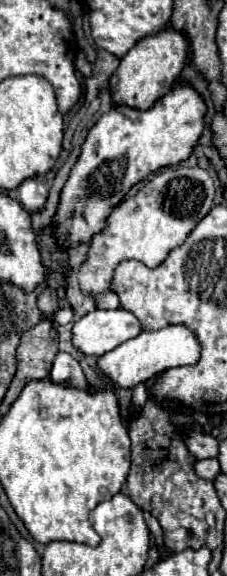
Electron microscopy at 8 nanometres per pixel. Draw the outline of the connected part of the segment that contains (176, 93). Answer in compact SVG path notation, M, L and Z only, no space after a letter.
M175 82L173 88L161 96L149 110L137 110L131 106L119 106L115 104L109 112L105 112L97 124L89 130L87 140L81 148L77 164L71 168L69 180L61 192L59 210L57 210L57 240L61 246L69 248L79 242L89 242L93 234L101 232L105 228L105 220L115 204L119 204L129 188L137 184L139 180L147 178L151 172L157 172L165 166L177 166L179 162L187 160L197 146L203 130L205 130L205 100L201 94L187 84Z

